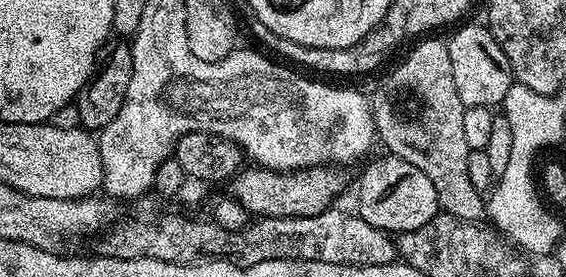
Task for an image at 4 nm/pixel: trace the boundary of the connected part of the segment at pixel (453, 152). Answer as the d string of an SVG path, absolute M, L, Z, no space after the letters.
M429 39L416 43L420 44L384 78L383 85L375 92L375 100L373 96L370 101L377 140L387 147L384 149L390 155L417 166L433 182L442 211L462 220L479 222L485 216L485 196L469 180L462 121L464 107L453 83L453 62L449 62L449 50L442 39Z

